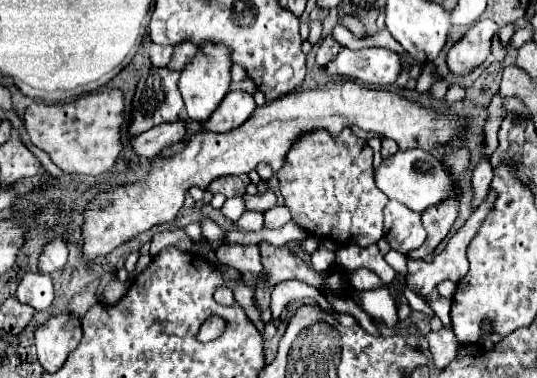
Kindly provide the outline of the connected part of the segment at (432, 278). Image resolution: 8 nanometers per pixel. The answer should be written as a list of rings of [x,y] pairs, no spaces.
[[[489,192],[487,198],[485,198],[485,202],[483,202],[483,204],[469,216],[469,220],[455,232],[455,236],[451,236],[451,240],[447,242],[447,246],[443,248],[443,252],[441,252],[439,256],[435,256],[435,260],[427,260],[427,262],[425,262],[425,260],[413,260],[413,258],[407,260],[407,270],[409,270],[409,272],[407,272],[407,276],[409,276],[409,290],[413,290],[413,292],[419,294],[419,296],[429,296],[431,290],[433,290],[441,280],[453,280],[453,282],[459,282],[459,280],[467,274],[467,270],[469,270],[469,262],[467,262],[465,250],[467,250],[471,238],[475,236],[479,224],[481,224],[483,218],[487,216],[489,208],[493,206],[493,200],[495,200],[495,192]]]

